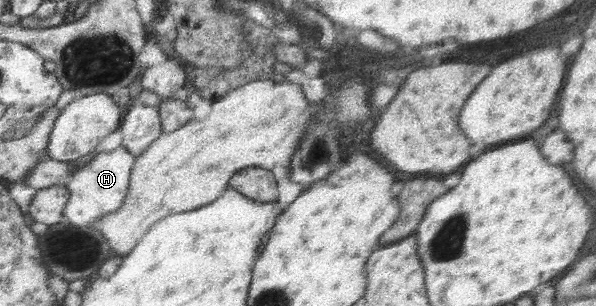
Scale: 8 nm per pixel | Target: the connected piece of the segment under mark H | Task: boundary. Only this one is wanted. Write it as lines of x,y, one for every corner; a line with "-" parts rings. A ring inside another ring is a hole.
124,144
113,151
100,152
93,161
78,169
66,184
72,198
65,210
66,217
79,227
94,226
102,217
119,211
130,192
133,171
136,169
137,155

